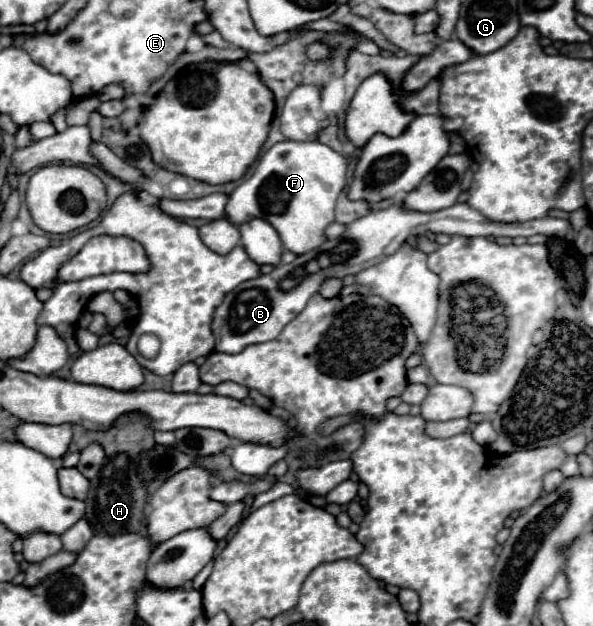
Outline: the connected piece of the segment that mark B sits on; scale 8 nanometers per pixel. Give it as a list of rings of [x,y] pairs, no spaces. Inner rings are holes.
[[[456,203],[454,207],[442,209],[442,211],[434,211],[434,213],[418,213],[418,211],[404,211],[402,207],[388,207],[388,209],[380,209],[380,211],[370,211],[366,217],[354,221],[352,225],[348,225],[348,231],[344,233],[344,237],[334,239],[334,241],[326,241],[320,249],[310,251],[306,255],[296,257],[290,265],[278,265],[274,267],[270,273],[260,275],[256,279],[244,281],[240,283],[234,291],[230,291],[224,301],[216,307],[214,311],[214,319],[212,319],[212,333],[216,337],[216,351],[222,353],[240,353],[246,345],[252,343],[264,343],[264,341],[272,341],[276,339],[282,329],[288,325],[288,321],[292,321],[302,309],[304,305],[310,301],[310,297],[314,293],[320,291],[320,285],[328,279],[328,277],[346,277],[346,275],[354,275],[360,273],[362,269],[368,269],[368,265],[376,265],[380,263],[384,257],[390,257],[392,253],[396,253],[400,249],[400,245],[406,245],[410,237],[426,237],[428,233],[446,233],[446,235],[464,235],[464,237],[532,237],[532,235],[546,235],[546,237],[564,237],[570,231],[570,221],[566,219],[554,219],[554,217],[542,217],[542,219],[532,219],[532,221],[524,221],[524,223],[496,223],[496,221],[488,221],[480,211],[472,209],[468,203]]]

